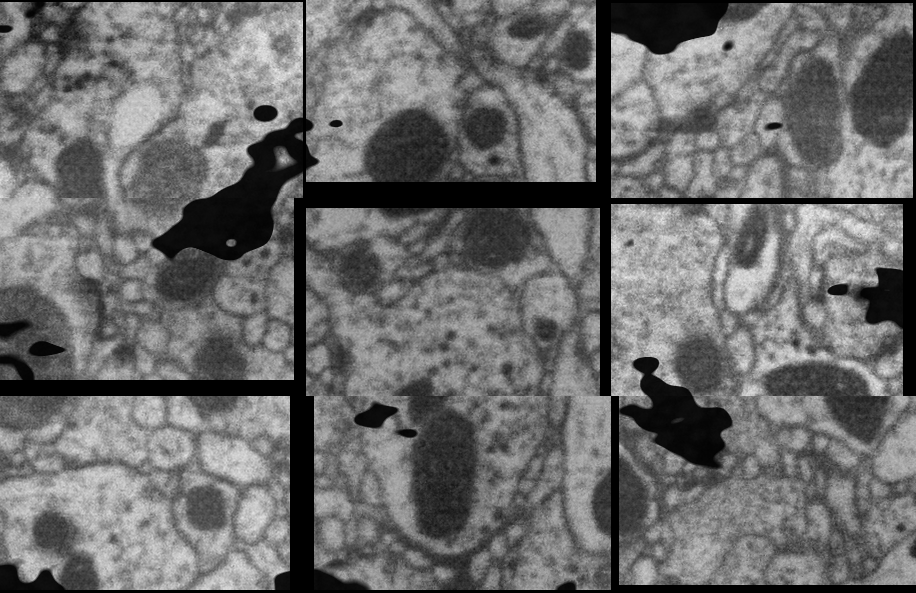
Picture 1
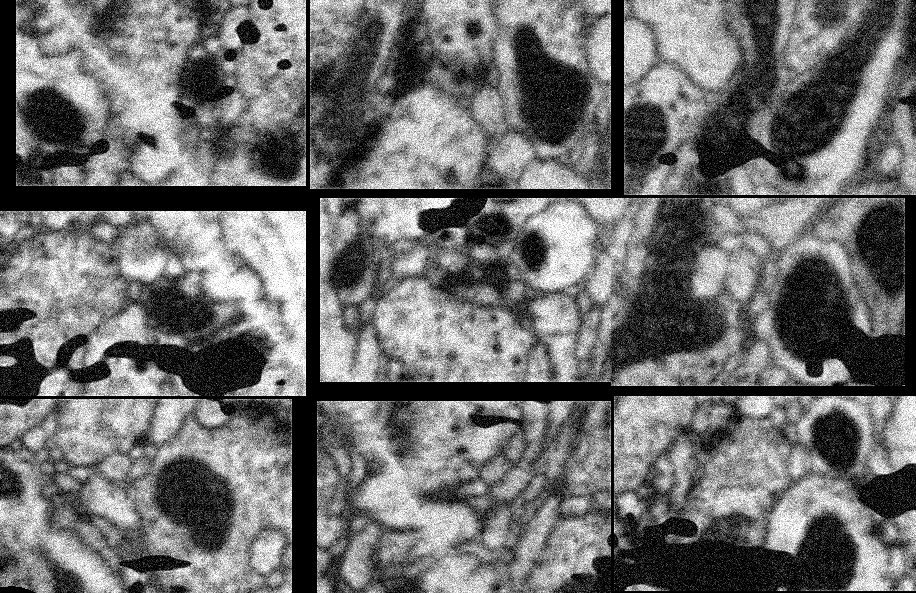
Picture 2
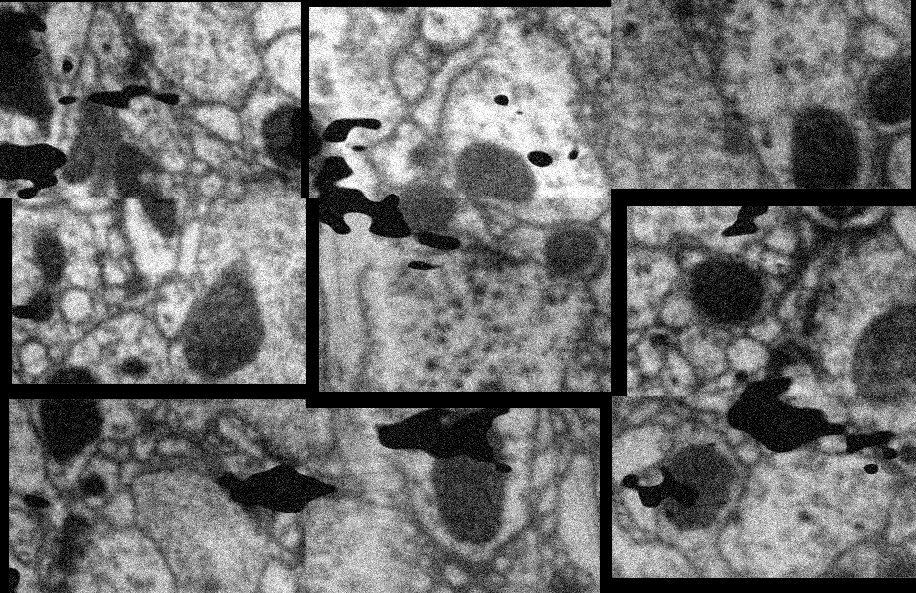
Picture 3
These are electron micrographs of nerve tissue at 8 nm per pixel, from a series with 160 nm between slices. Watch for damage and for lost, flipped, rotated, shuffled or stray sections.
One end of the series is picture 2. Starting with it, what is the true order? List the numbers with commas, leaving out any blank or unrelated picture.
2, 3, 1

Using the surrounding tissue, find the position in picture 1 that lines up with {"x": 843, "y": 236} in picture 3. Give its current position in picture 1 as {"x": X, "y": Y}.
{"x": 76, "y": 220}

